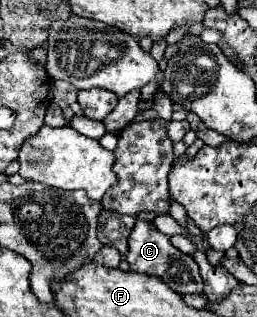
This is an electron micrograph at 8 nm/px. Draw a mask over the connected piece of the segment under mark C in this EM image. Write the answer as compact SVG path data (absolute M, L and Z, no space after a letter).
M137 219L135 227L133 227L131 235L129 235L129 251L127 251L125 259L127 259L129 267L131 267L131 271L145 273L145 275L151 275L151 277L163 277L161 281L165 281L179 295L201 293L203 291L203 279L199 275L199 267L197 267L195 259L191 255L183 255L179 249L175 249L171 245L169 237L163 235L161 231L157 231L153 227L153 223Z

